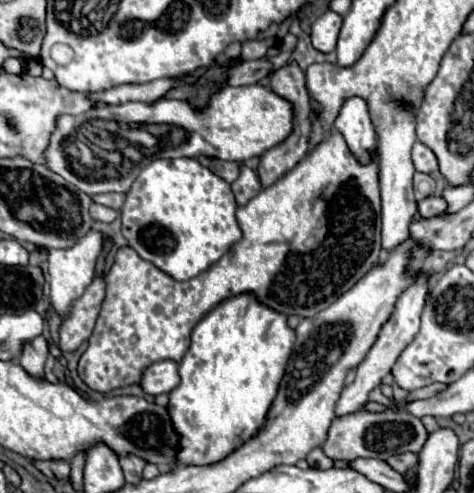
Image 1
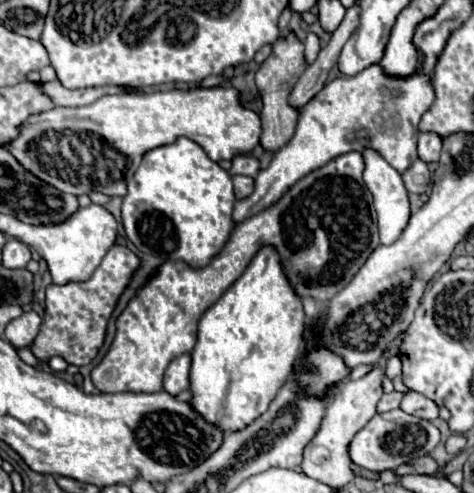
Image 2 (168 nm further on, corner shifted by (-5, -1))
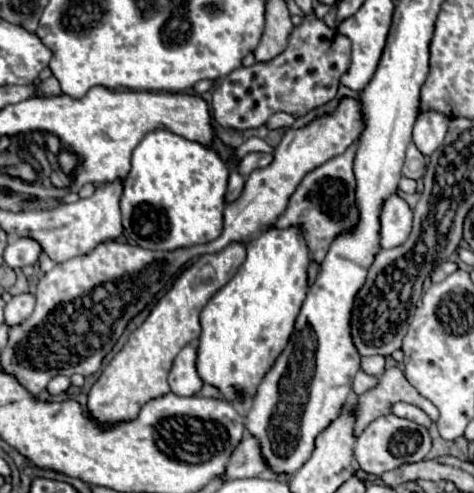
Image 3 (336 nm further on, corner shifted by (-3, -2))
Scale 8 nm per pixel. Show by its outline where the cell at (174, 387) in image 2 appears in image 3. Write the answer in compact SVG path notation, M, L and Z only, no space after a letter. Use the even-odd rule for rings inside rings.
M186 345L178 357L174 359L174 365L168 375L170 391L176 395L194 395L202 389L202 381L196 373L196 347Z

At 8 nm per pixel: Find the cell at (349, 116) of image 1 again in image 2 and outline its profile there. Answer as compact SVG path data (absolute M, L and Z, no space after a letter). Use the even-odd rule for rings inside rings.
M362 150L364 154L364 162L366 162L366 170L364 170L364 182L368 186L368 190L374 196L374 208L378 214L378 232L380 232L380 242L382 244L392 244L400 238L400 234L404 232L408 220L410 220L410 202L408 202L408 190L400 178L400 174L384 160L380 158L380 154L376 154L374 150Z

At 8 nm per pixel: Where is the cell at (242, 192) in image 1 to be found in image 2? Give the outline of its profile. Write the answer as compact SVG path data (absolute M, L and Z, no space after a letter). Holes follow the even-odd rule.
M234 176L232 180L234 180L234 196L236 196L236 200L242 200L248 194L252 194L254 178L250 178L250 176Z

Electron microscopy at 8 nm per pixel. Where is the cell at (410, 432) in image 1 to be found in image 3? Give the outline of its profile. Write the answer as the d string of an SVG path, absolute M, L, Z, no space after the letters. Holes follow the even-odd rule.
M390 413L390 415L378 417L362 431L362 435L358 437L356 447L354 447L354 457L362 471L366 471L370 475L382 475L400 465L422 461L430 449L432 449L432 437L426 427Z

